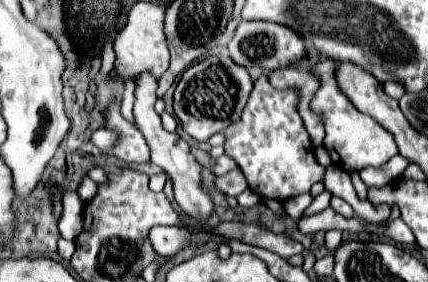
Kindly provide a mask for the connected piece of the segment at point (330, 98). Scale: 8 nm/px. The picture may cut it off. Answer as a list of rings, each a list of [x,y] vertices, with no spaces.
[[[325,59],[313,67],[313,71],[319,73],[319,77],[321,77],[321,87],[315,95],[315,99],[311,101],[311,105],[317,113],[323,115],[323,121],[325,121],[327,135],[325,135],[323,145],[329,151],[333,163],[343,167],[345,171],[363,169],[363,167],[381,167],[391,157],[397,155],[395,137],[387,129],[383,129],[379,123],[375,123],[369,115],[359,113],[351,103],[347,103],[345,95],[339,91],[335,77],[333,77],[335,67],[337,67],[337,63],[333,59]]]

